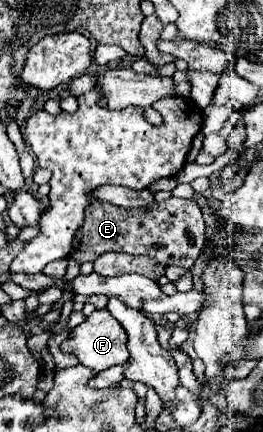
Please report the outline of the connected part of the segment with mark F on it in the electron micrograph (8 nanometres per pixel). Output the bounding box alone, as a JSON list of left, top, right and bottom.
[63,309,129,371]

